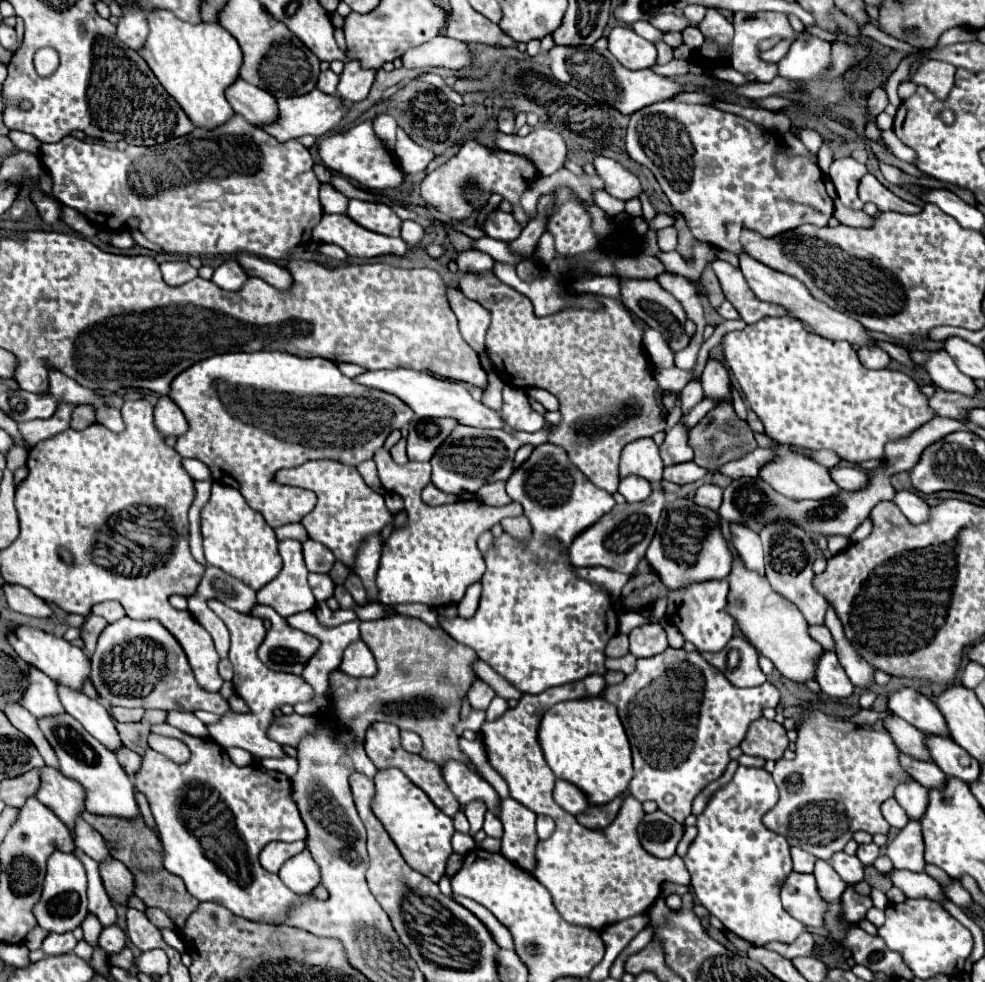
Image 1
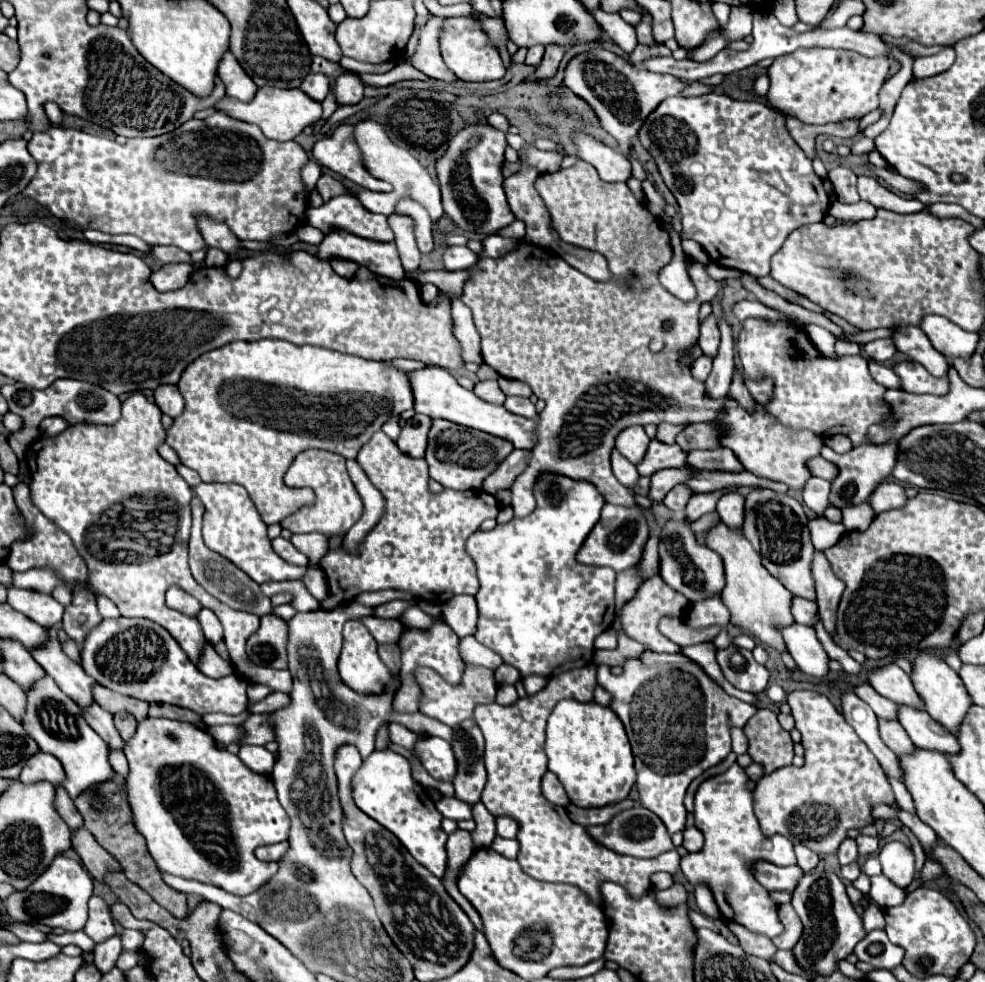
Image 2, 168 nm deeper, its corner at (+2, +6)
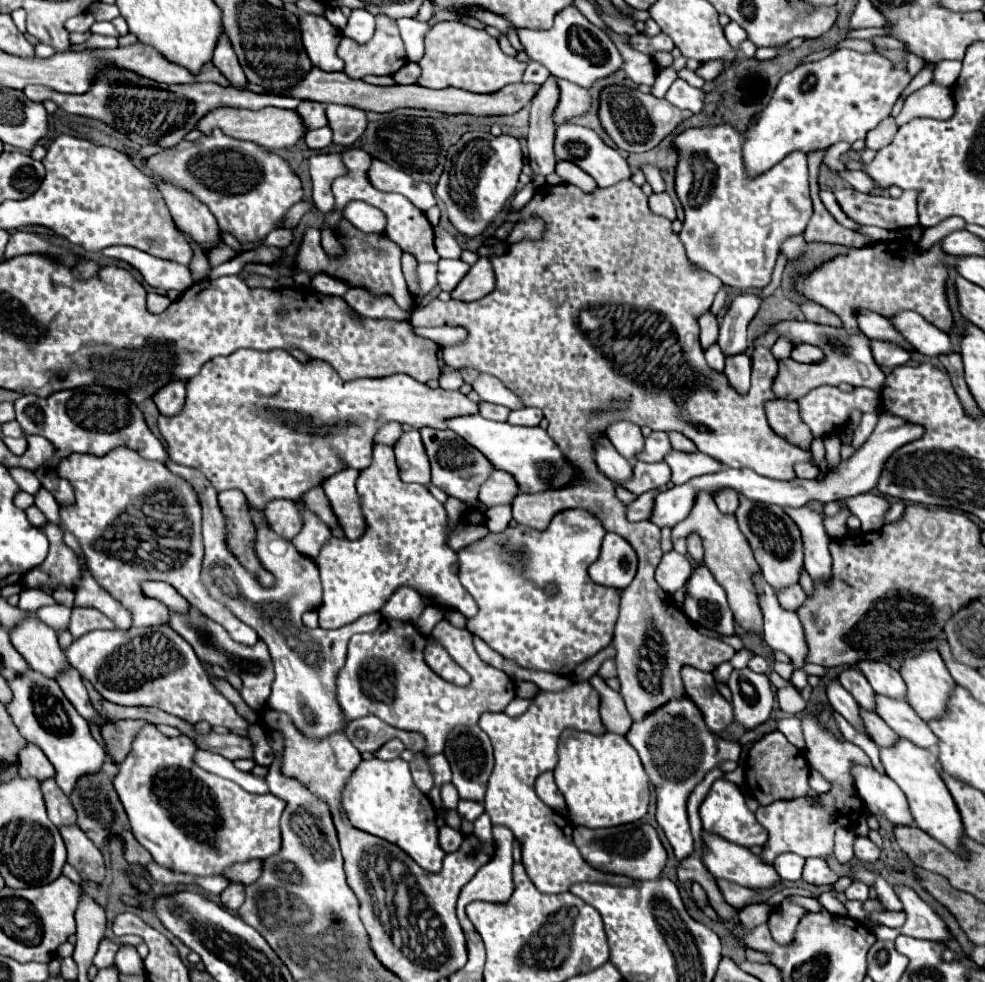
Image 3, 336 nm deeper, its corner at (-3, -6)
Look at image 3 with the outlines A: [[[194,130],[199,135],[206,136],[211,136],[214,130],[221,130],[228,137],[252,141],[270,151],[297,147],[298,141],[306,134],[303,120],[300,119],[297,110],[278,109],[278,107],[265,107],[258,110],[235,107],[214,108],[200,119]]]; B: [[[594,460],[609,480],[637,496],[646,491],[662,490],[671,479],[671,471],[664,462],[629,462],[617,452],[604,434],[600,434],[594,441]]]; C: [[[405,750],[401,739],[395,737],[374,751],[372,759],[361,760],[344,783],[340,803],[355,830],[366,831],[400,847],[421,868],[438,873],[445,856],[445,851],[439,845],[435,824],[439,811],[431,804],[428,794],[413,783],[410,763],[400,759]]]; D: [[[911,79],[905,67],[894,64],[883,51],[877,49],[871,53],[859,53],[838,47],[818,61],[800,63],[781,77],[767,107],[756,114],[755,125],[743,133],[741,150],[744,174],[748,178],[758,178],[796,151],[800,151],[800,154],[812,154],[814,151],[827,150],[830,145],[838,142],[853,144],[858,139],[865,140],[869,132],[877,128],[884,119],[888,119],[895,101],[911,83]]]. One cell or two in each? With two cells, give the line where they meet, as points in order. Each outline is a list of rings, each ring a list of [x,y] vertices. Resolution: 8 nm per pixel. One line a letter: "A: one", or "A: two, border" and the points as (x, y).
A: one
B: two, border (632, 462), (631, 474), (617, 484)
C: two, border (373, 756), (384, 760), (399, 758)
D: one

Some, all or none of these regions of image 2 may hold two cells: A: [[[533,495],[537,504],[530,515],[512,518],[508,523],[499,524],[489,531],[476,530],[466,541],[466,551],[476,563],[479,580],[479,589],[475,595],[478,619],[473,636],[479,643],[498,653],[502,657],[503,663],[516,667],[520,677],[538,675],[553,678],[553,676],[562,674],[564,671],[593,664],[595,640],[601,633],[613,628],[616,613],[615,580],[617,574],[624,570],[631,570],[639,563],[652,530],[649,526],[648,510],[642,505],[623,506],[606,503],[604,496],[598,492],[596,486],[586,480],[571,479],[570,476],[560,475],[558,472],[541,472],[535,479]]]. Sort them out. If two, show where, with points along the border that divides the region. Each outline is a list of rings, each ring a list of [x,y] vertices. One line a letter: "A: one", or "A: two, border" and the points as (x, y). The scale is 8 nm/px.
A: two, border (605, 502), (598, 520), (575, 552), (575, 558), (583, 564), (610, 567), (617, 573)

